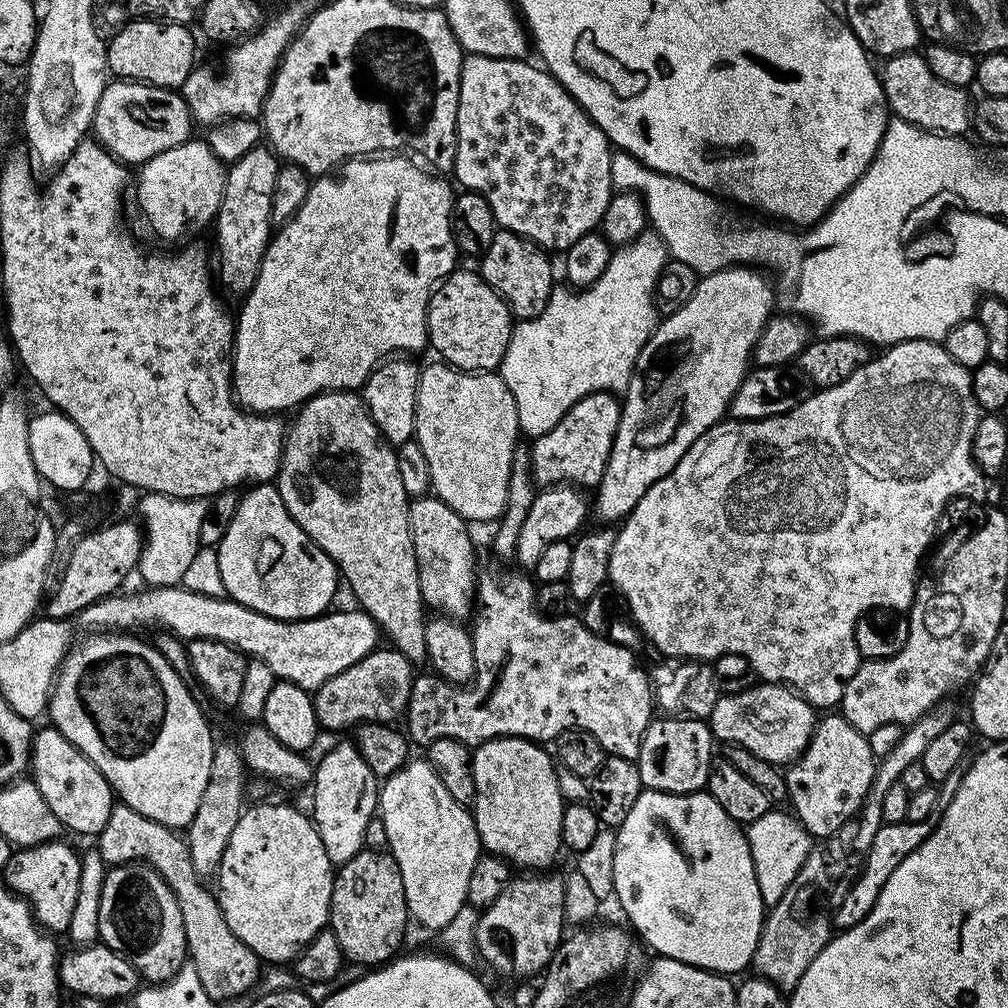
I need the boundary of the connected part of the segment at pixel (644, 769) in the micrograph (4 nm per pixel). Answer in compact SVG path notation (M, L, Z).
M700 718L664 719L668 720L653 719L644 731L640 743L640 757L635 761L645 789L673 792L675 795L697 793L707 785L709 773L713 768L712 729Z

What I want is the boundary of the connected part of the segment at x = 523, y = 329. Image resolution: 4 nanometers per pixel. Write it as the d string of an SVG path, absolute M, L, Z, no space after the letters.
M641 234L628 244L617 247L615 251L613 251L610 262L606 266L606 270L589 288L573 291L571 293L573 296L560 296L560 294L553 295L540 316L536 316L532 320L521 320L513 327L512 337L506 346L506 354L500 363L498 375L504 380L504 385L508 387L510 394L514 398L516 409L518 410L520 431L525 437L528 435L528 438L535 438L542 434L546 434L550 430L554 430L554 426L558 426L558 422L561 418L584 396L589 396L595 392L620 394L627 389L628 383L632 380L632 374L636 370L636 360L640 357L640 351L644 349L646 341L652 337L652 329L655 328L658 323L658 308L654 303L654 293L656 290L656 283L662 274L664 265L667 264L670 259L670 253L668 249L665 248L664 242L660 239L659 235L648 235L649 234Z

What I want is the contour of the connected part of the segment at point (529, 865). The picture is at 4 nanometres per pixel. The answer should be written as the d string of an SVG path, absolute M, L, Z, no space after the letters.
M498 736L475 745L472 752L476 803L474 819L485 853L501 856L520 870L548 870L562 852L562 814L566 801L559 793L553 757L543 752L539 743L520 736Z

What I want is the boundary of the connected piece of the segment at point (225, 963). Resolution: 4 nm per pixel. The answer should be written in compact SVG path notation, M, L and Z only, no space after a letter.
M120 802L113 807L106 826L102 826L98 849L108 866L147 862L151 868L158 870L166 886L170 886L178 902L178 910L182 910L190 964L198 970L202 986L206 986L206 994L210 994L210 998L227 1002L235 996L246 995L255 984L257 987L261 983L260 957L254 954L254 950L250 950L250 946L246 946L246 942L242 942L242 938L234 934L234 930L230 930L230 926L226 926L217 893L213 889L211 892L204 885L207 883L194 870L187 839L179 831L154 822Z

